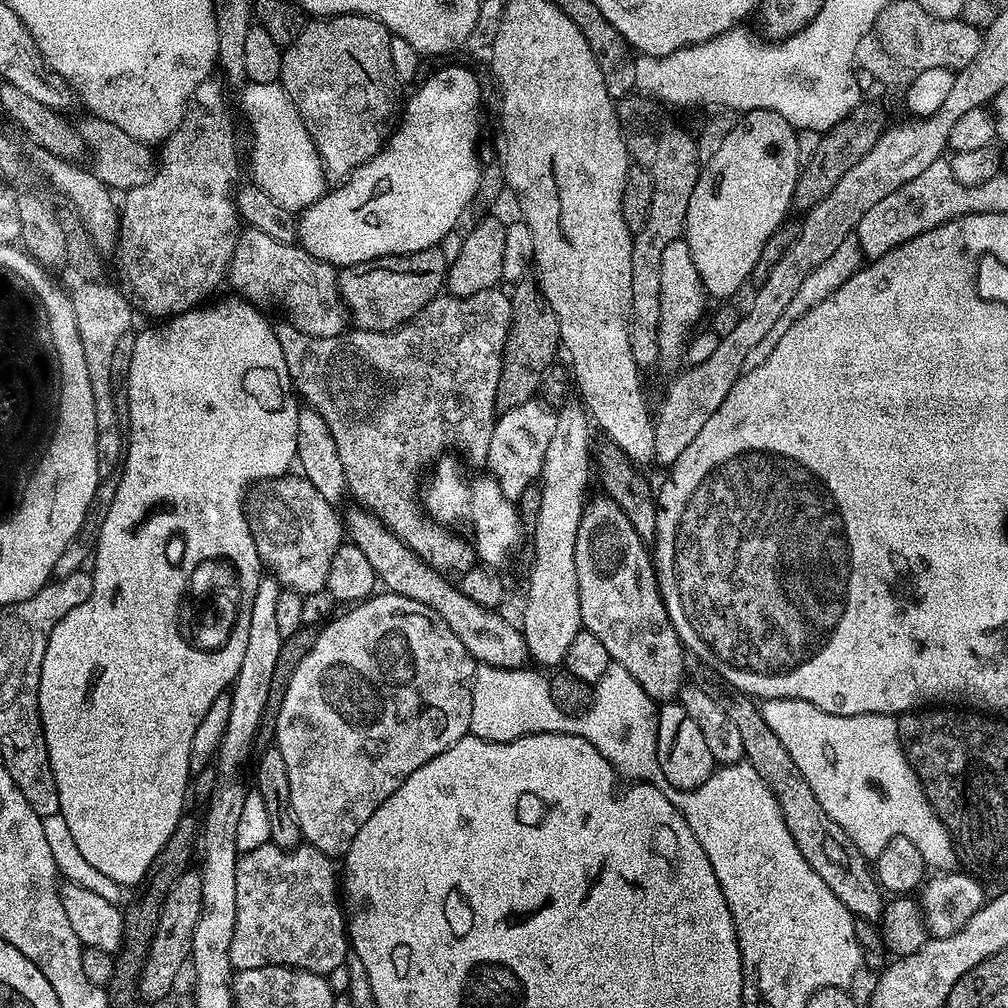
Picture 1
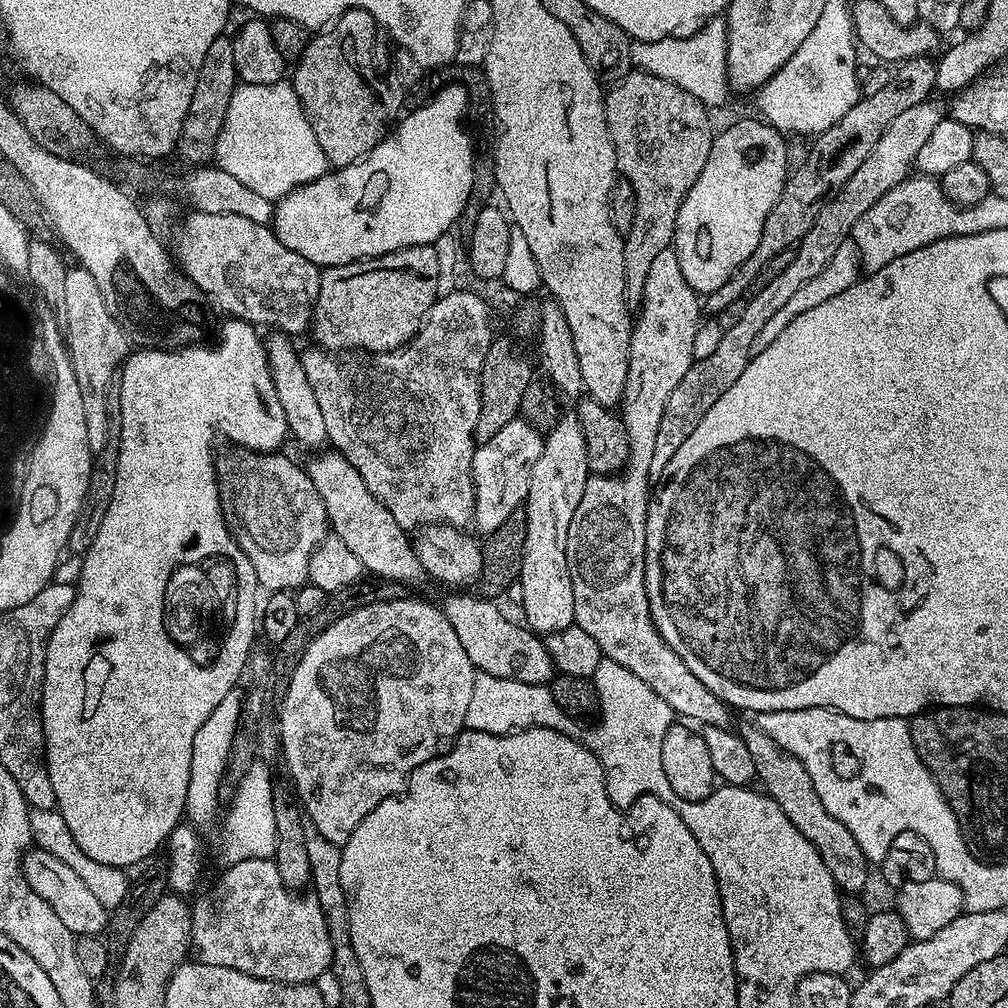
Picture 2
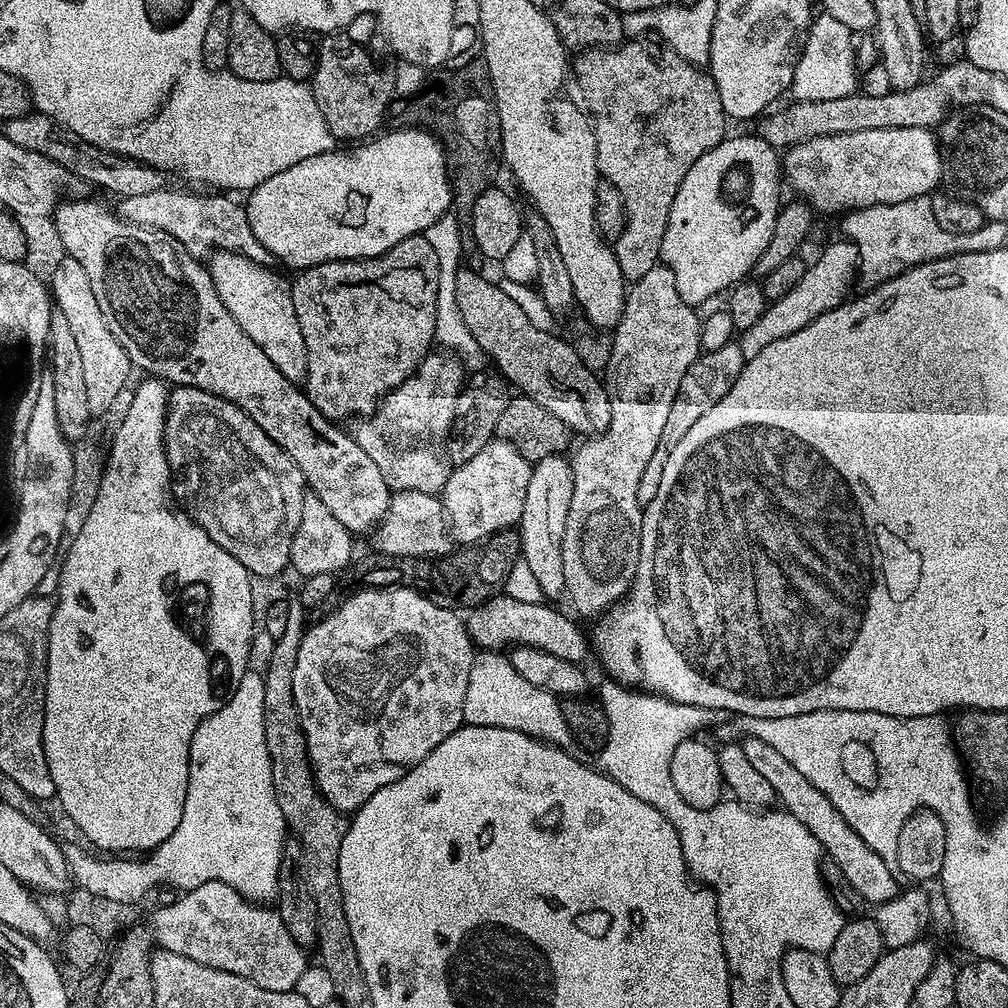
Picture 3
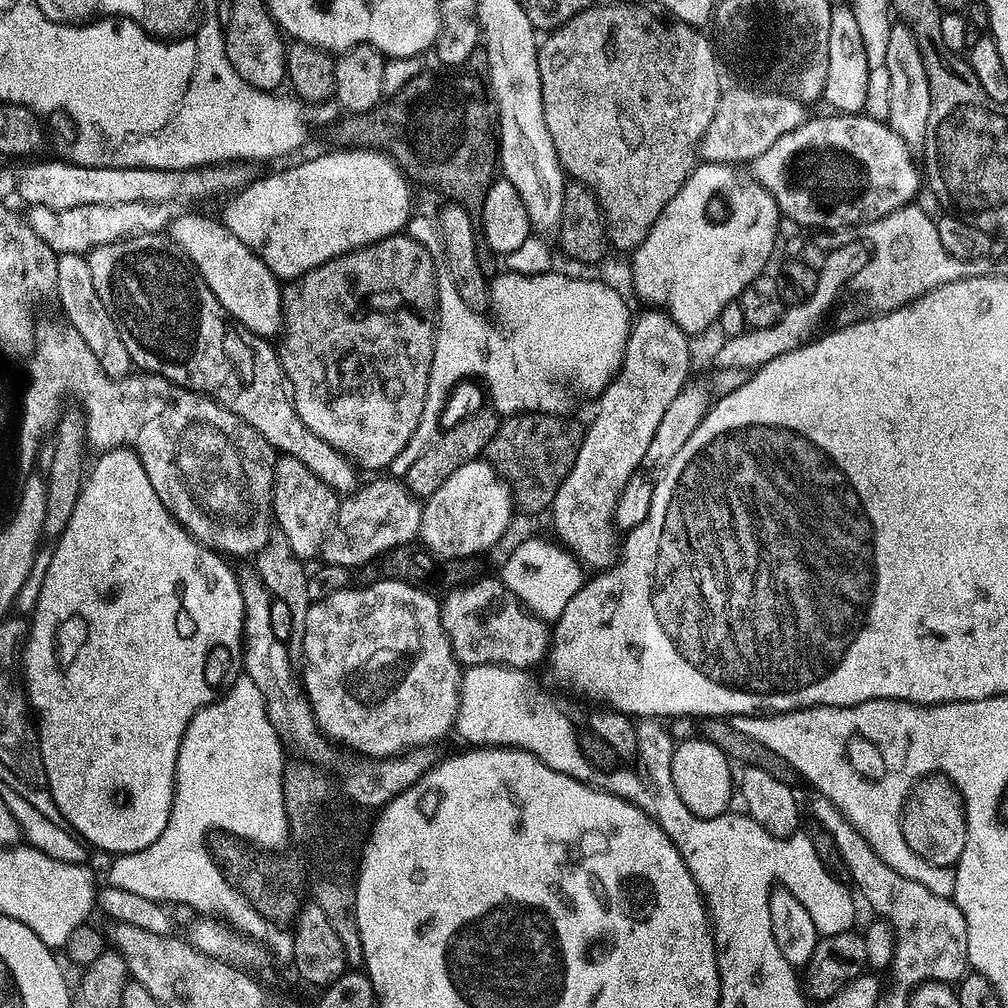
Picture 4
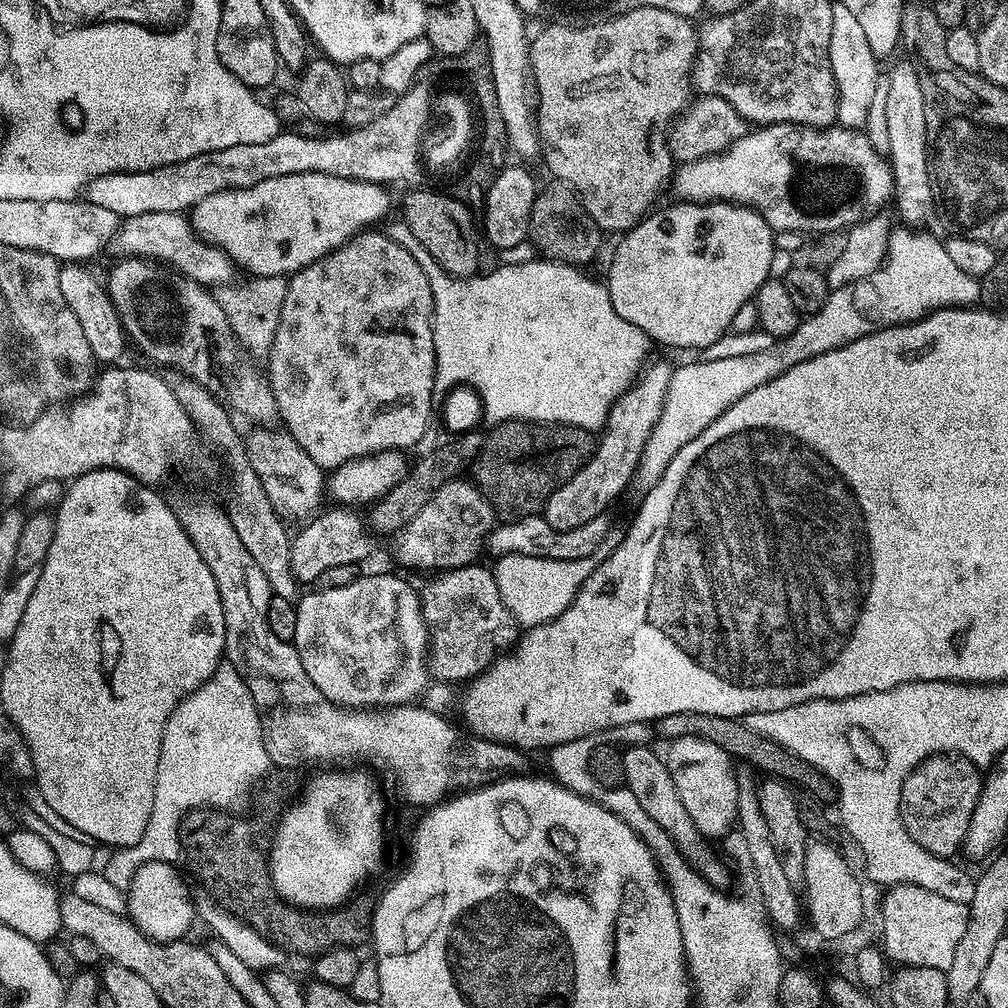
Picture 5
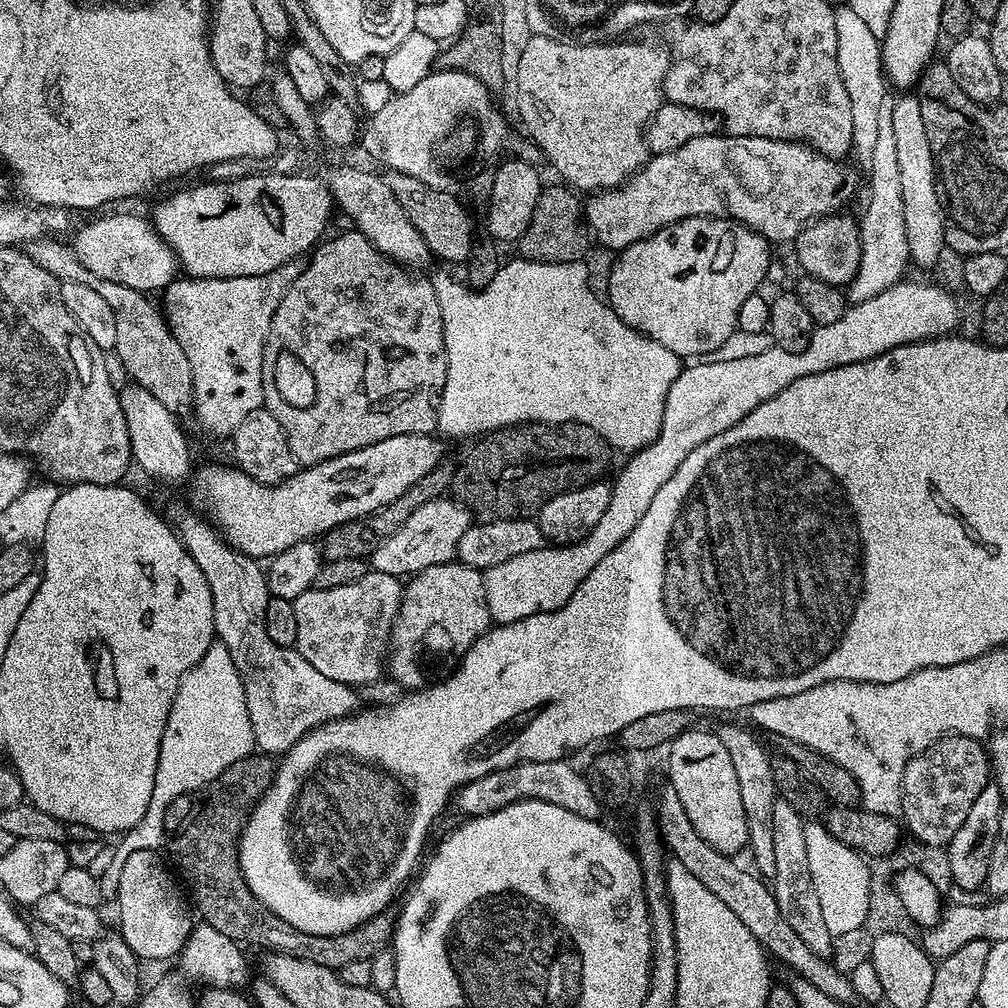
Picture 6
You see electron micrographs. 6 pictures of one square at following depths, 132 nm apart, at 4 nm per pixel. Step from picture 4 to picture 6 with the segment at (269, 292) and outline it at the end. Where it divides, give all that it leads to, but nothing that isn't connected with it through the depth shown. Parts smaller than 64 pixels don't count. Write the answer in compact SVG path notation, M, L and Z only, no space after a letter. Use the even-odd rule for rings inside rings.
M128 212L90 221L77 234L76 241L71 241L70 247L76 254L76 260L98 274L98 278L130 286L130 290L152 294L155 288L156 291L163 290L178 276L178 261L167 242L149 221L147 224L142 217L131 216Z

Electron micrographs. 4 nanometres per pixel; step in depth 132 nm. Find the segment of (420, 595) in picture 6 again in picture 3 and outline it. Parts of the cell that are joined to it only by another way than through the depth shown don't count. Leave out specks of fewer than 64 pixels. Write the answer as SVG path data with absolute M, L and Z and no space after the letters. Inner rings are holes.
M507 594L491 596L485 604L480 604L467 613L468 637L480 650L504 650L504 647L507 649L509 646L530 646L546 654L558 654L558 658L566 658L566 662L583 665L588 652L590 656L589 637L566 613L551 608L550 604L518 602L518 598L510 598Z

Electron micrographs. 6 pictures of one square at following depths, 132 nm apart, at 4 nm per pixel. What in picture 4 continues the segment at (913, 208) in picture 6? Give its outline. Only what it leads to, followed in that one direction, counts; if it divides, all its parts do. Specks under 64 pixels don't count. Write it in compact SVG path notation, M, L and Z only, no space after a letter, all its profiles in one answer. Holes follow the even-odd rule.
M903 22L893 23L886 37L886 68L890 72L890 114L886 121L910 146L924 143L926 122L930 118L930 82L926 82L926 66L914 34Z

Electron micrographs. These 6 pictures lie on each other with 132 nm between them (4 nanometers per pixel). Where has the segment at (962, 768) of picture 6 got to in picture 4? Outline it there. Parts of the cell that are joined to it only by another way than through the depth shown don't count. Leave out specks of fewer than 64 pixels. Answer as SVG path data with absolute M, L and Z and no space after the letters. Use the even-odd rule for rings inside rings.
M939 774L925 776L916 783L900 812L900 833L916 856L934 866L952 868L966 846L964 802L956 787Z

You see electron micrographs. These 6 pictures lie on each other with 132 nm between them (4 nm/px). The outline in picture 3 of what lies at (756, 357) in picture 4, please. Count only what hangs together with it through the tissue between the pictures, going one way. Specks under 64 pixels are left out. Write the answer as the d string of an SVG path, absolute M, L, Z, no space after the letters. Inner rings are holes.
M839 238L833 244L828 244L820 252L820 257L813 264L809 263L805 267L802 279L798 281L798 286L790 290L790 294L782 294L782 298L771 301L768 309L750 326L750 330L740 332L738 343L745 361L752 360L754 354L762 354L770 342L778 342L778 338L786 338L790 334L798 334L802 326L814 322L822 314L834 310L837 306L849 299L848 292L858 280L860 271L860 255L858 246L847 238Z

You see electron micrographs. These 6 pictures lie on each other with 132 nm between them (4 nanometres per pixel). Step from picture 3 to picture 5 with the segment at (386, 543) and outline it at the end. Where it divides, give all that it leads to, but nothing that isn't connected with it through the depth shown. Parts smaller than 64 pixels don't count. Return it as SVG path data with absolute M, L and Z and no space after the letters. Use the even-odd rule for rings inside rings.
M335 507L330 509L329 512L321 511L319 514L313 515L301 527L305 527L304 529L292 536L290 566L301 585L315 585L318 574L322 574L334 566L359 565L360 560L366 559L372 552L372 538L374 536L366 523L365 517L363 520L356 513L359 511L353 510L351 507Z

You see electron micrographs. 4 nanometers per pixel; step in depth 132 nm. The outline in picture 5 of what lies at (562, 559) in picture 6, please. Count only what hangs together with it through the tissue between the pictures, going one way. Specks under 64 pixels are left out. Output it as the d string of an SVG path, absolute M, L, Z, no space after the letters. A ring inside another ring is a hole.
M899 226L900 228L893 227L888 234L888 254L884 258L884 263L881 264L878 270L874 270L866 278L858 278L858 282L850 282L841 288L831 289L828 293L828 300L822 306L822 310L818 310L814 315L801 319L800 325L794 330L794 334L777 339L770 346L770 350L758 350L758 354L741 354L738 358L716 358L714 362L706 362L702 359L697 359L696 364L684 364L681 368L677 367L673 371L670 378L670 390L666 392L666 402L662 406L662 414L658 418L658 422L654 426L654 430L650 434L650 438L646 442L646 446L642 450L642 458L640 464L636 468L635 479L641 480L644 486L651 486L656 484L662 478L662 474L666 470L666 466L670 466L670 462L674 458L674 454L678 454L678 450L682 450L682 446L686 446L686 442L690 442L694 438L698 438L698 434L702 434L702 430L706 430L706 426L710 426L710 422L714 422L723 414L728 407L734 402L738 402L738 398L742 398L746 394L750 394L750 390L754 390L758 386L762 386L767 380L772 380L776 376L781 376L786 370L790 370L794 366L798 366L802 362L812 360L818 354L826 354L835 348L846 346L850 342L854 342L858 338L862 338L866 334L874 334L883 328L893 328L899 324L912 324L916 320L920 320L924 316L929 316L932 312L937 312L939 308L962 308L965 306L972 306L980 300L980 280L970 274L965 274L962 270L958 270L957 264L946 255L944 249L944 240L941 237L931 236L928 232L920 232L924 230L917 230L912 226ZM613 530L598 545L598 550L586 558L559 560L558 558L530 558L530 554L510 554L499 557L494 564L494 575L498 582L498 594L502 594L502 602L506 602L506 610L514 614L516 623L525 629L550 622L574 602L578 590L594 574L594 570L620 544L621 533Z

